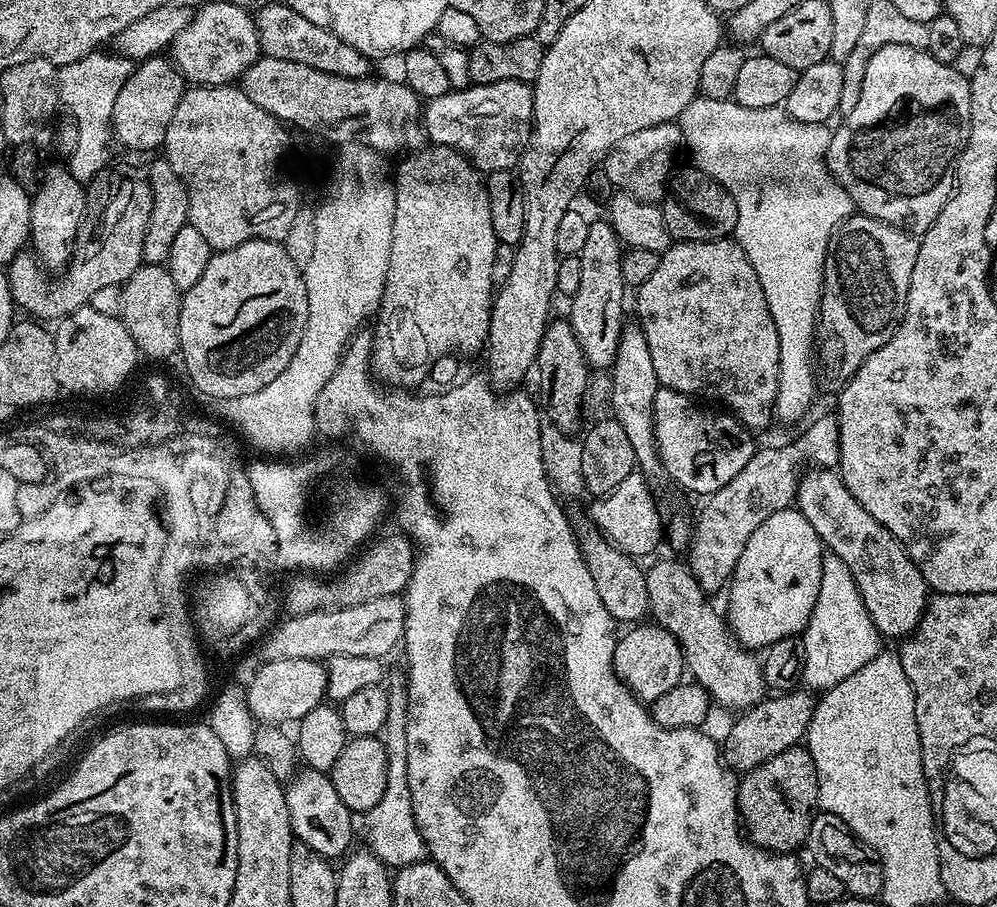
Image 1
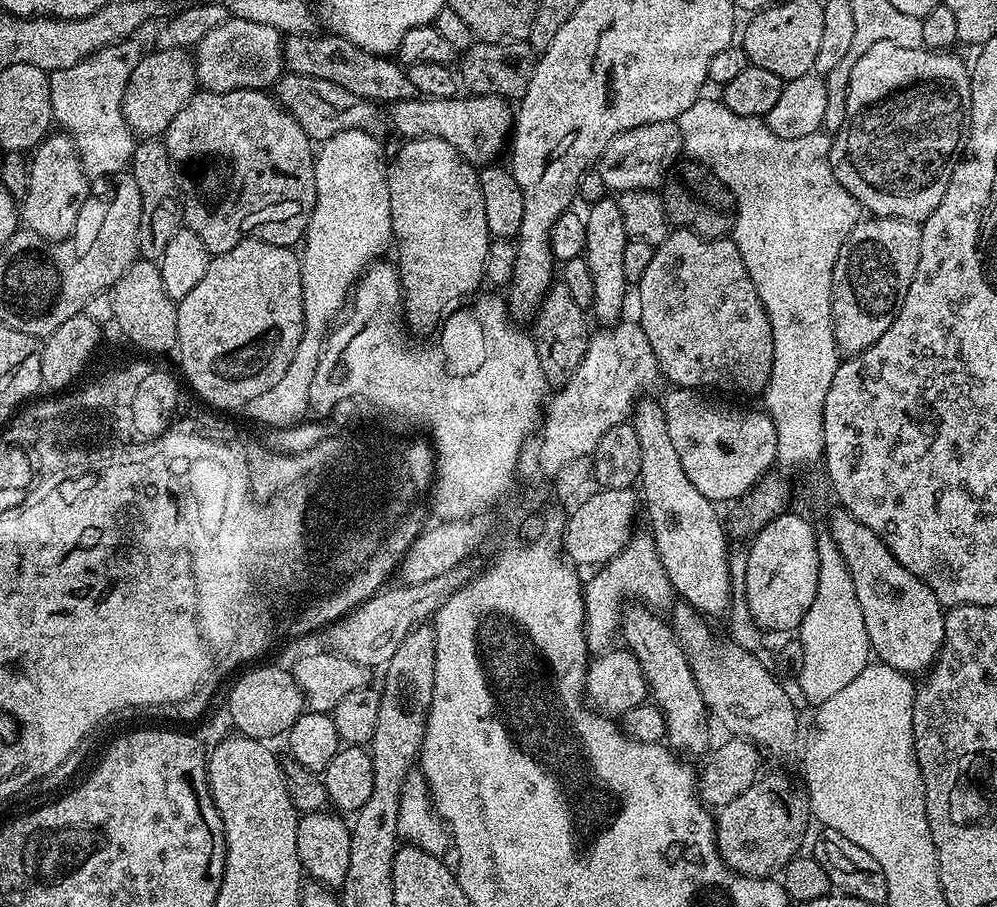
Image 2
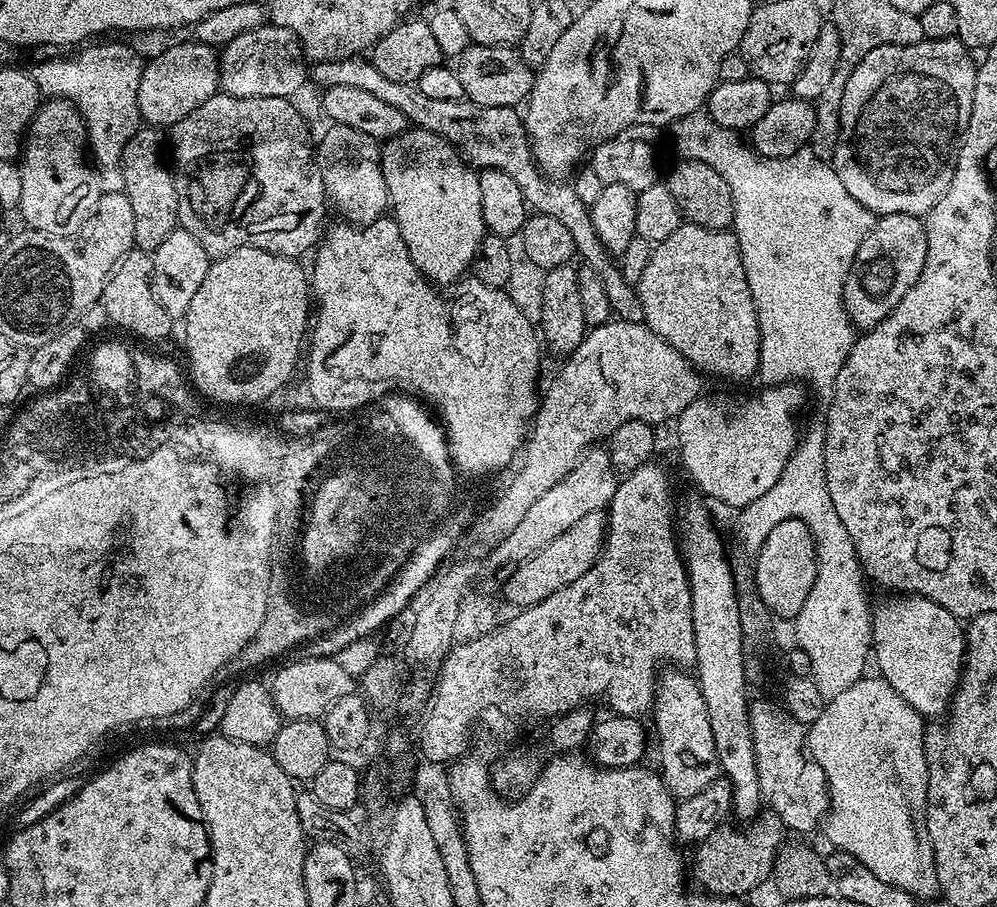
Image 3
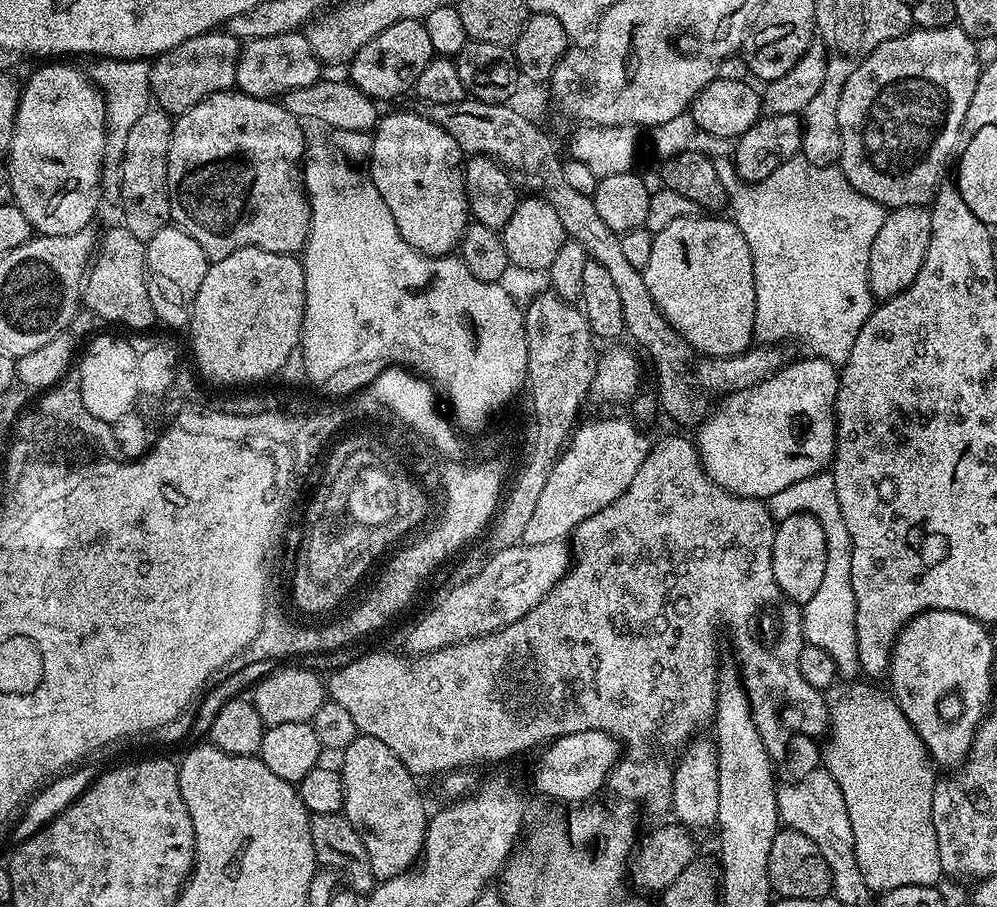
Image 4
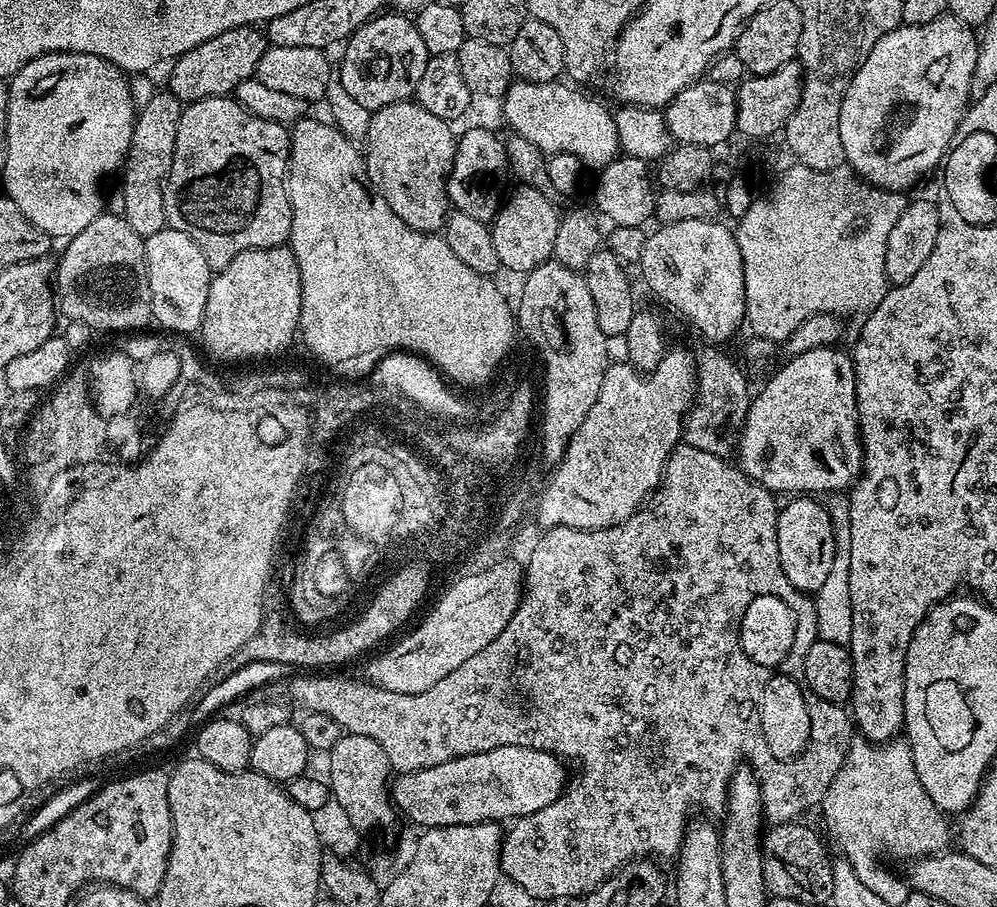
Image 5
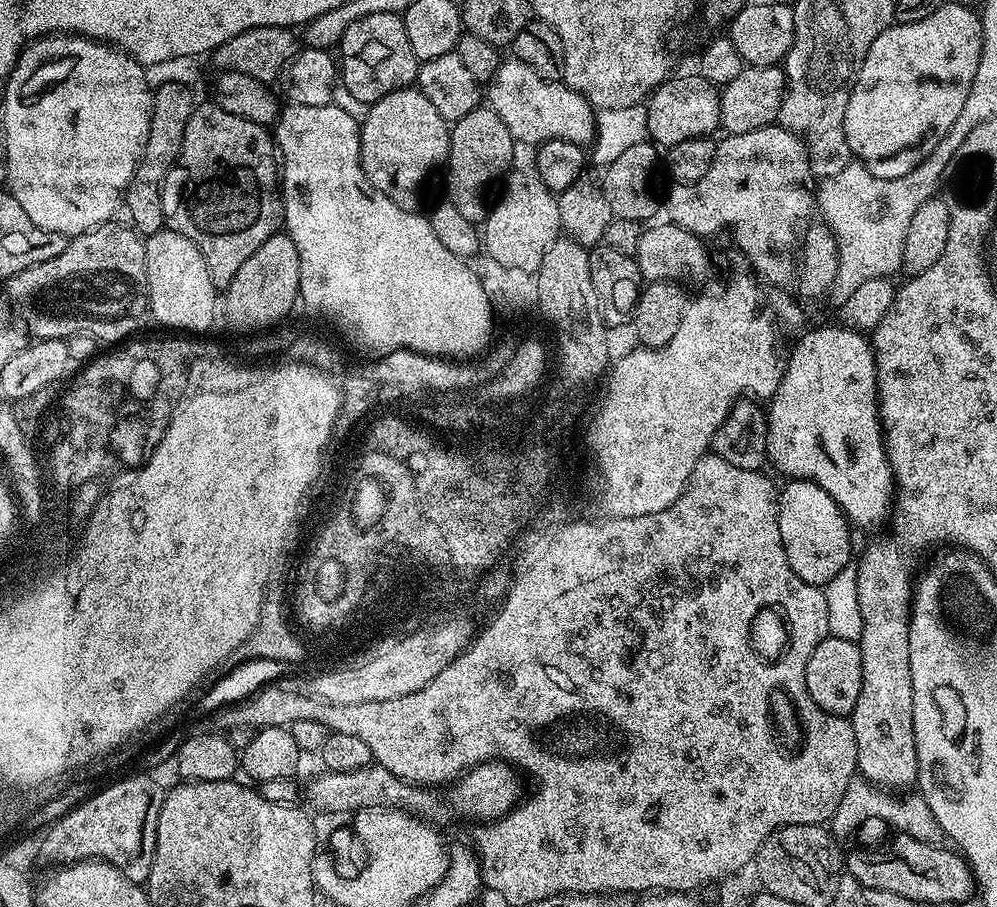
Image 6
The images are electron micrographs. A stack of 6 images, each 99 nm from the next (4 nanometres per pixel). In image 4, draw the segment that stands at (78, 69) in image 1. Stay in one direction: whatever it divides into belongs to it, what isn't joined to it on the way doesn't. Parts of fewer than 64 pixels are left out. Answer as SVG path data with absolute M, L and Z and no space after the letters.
M101 57L88 68L89 79L92 80L104 94L107 110L108 132L104 147L103 170L100 174L101 201L105 207L119 207L122 192L122 168L124 161L127 135L131 127L152 106L152 87L150 74L152 65L148 60L140 59L106 59Z

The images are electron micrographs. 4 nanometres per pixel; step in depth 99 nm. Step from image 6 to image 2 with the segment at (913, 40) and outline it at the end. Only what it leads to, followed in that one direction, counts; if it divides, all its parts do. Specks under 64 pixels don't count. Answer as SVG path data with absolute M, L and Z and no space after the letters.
M893 40L874 42L858 62L854 62L854 70L850 74L848 83L848 97L846 98L846 118L840 129L831 137L832 149L828 155L828 164L832 168L834 178L860 205L861 209L868 208L873 217L893 216L899 220L915 220L923 222L925 218L942 202L942 194L946 194L946 186L950 186L950 178L954 174L956 164L962 155L965 139L968 135L968 124L972 121L972 77L967 63L963 64L958 57L952 56L951 51L933 52L931 48L915 48L906 50L898 46Z

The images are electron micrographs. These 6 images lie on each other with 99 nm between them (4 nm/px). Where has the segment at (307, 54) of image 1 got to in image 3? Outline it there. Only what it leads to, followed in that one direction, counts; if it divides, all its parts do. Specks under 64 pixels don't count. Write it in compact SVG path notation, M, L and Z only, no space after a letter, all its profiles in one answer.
M363 55L341 60L315 61L310 68L310 80L311 83L320 84L321 89L330 86L354 86L358 90L367 90L369 94L374 94L374 98L382 98L382 102L398 106L398 110L402 110L405 121L411 127L438 134L443 140L447 140L473 169L497 168L502 170L502 174L514 178L518 190L522 190L533 213L558 218L558 222L562 222L562 226L570 230L570 236L576 243L576 256L584 259L581 261L601 276L613 313L621 320L643 321L644 307L639 291L630 282L626 282L626 278L622 278L619 263L604 245L602 238L598 238L598 230L594 230L591 207L578 199L571 183L545 176L541 172L532 153L521 113L516 108L482 106L467 98L450 102L430 98L427 94L422 94L416 84L394 82L391 78L385 78L379 72L378 66L374 66L371 59Z

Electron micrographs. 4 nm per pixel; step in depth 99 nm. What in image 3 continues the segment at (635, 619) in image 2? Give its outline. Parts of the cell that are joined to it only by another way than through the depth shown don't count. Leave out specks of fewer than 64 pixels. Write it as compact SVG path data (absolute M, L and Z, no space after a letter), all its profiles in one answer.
M668 670L672 672L661 671L656 681L656 698L654 701L654 717L656 716L656 732L654 728L654 736L660 739L660 765L658 765L658 771L661 776L664 777L664 784L672 793L673 797L677 801L688 800L694 794L698 794L702 790L706 790L706 786L710 786L710 782L716 780L720 775L720 759L716 753L716 747L714 746L714 730L710 730L710 714L706 714L706 702L702 698L702 690L700 689L699 679L695 675L689 674L684 670Z

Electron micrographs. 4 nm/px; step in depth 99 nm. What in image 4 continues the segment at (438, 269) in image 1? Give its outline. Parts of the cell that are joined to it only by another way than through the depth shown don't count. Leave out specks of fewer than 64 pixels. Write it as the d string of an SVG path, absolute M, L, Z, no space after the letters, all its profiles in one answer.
M419 111L416 112L392 112L389 116L381 115L379 117L372 132L372 155L370 157L372 172L370 171L370 179L373 186L378 190L378 194L382 194L382 202L386 202L386 206L390 206L390 214L394 214L398 234L402 234L402 238L406 238L406 242L410 242L410 246L414 246L414 250L418 250L424 256L446 256L459 249L460 239L464 236L464 232L470 223L468 194L464 188L464 169L462 167L466 156L465 153L460 151L458 142L454 142L454 138L450 138L450 134L446 134L446 130L442 130L442 126L435 124L429 116L423 115Z

